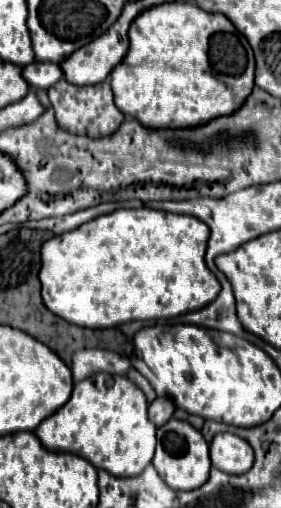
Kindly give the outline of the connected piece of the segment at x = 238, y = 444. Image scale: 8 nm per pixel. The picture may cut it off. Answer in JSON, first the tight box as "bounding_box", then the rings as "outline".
{"bounding_box":[210,433,254,475],"outline":[[[218,433],[210,443],[210,459],[224,473],[242,475],[254,465],[254,451],[238,435]]]}

